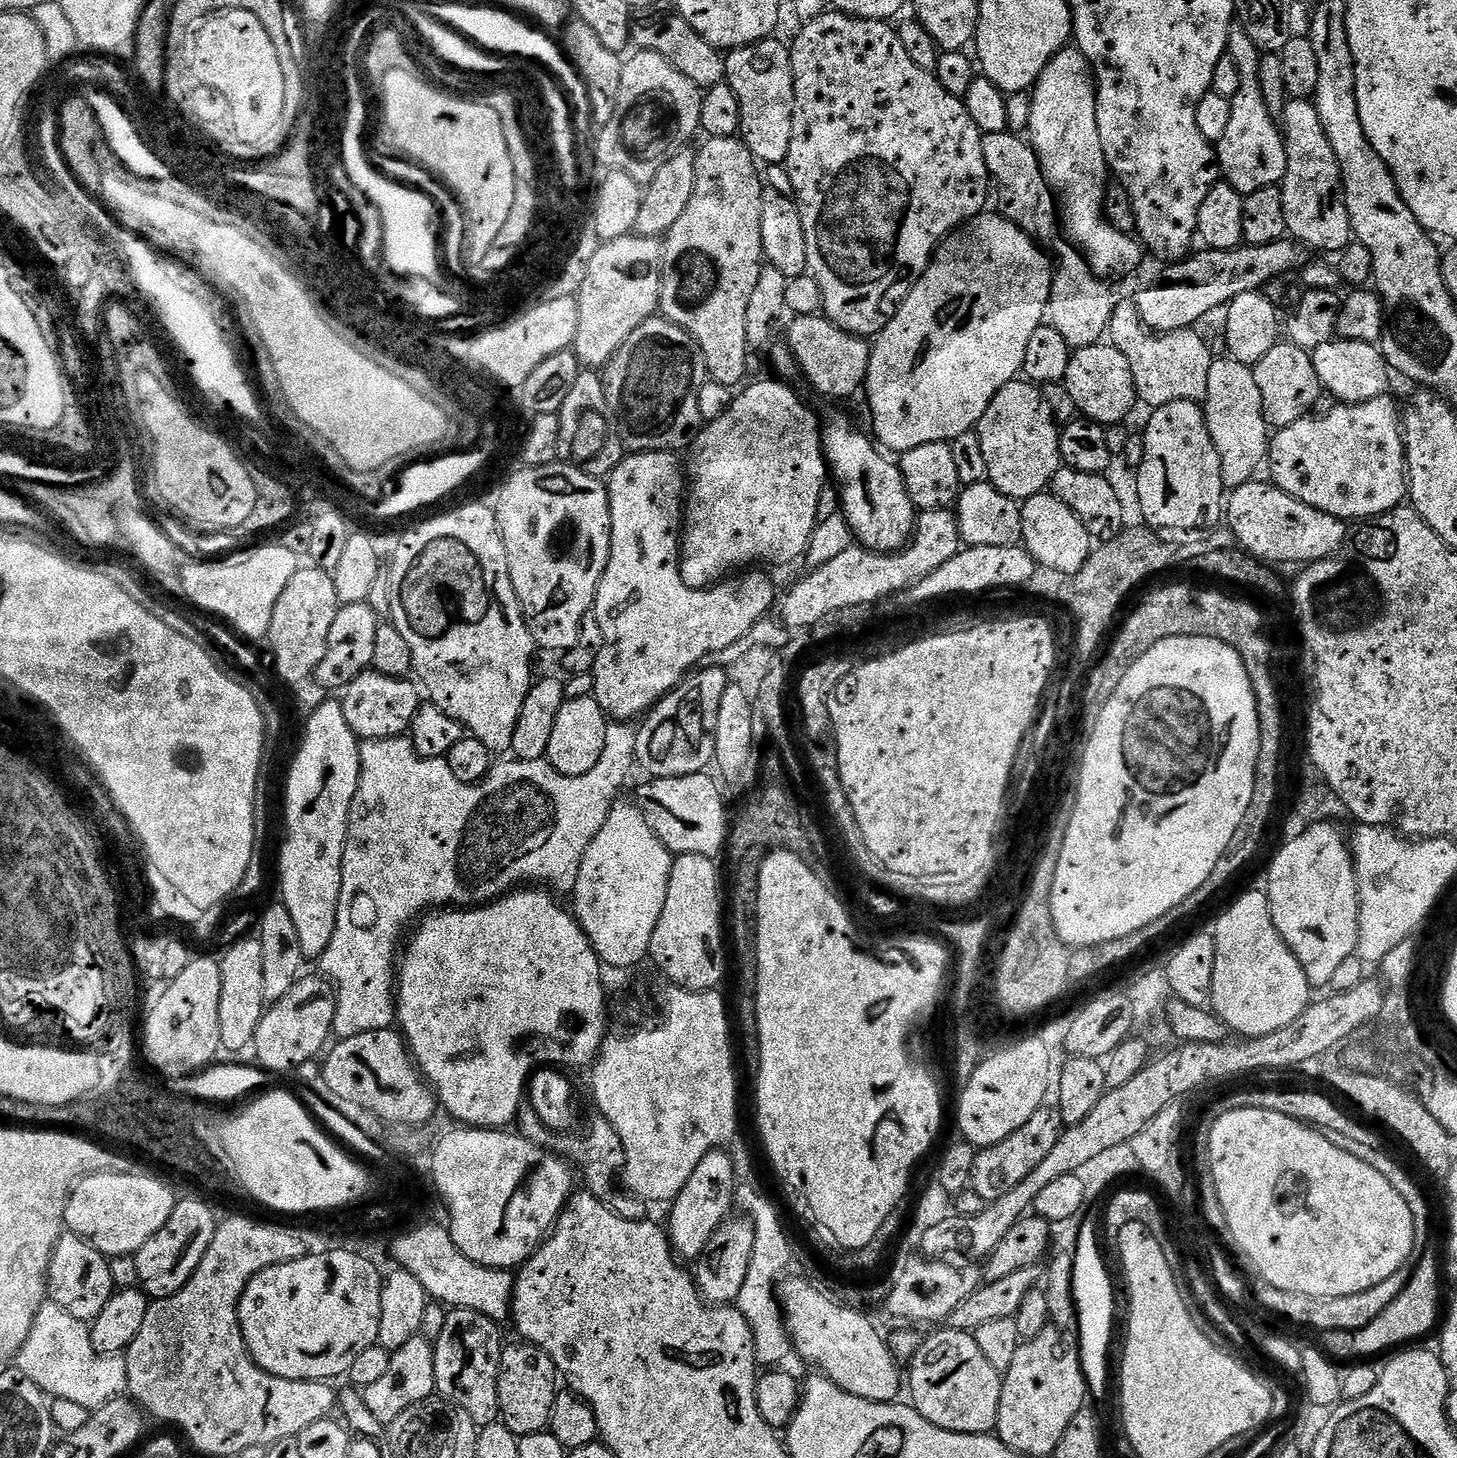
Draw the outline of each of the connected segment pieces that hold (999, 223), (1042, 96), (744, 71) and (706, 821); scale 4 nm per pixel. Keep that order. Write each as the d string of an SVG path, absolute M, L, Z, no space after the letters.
M999 214L988 215L975 216L964 227L957 228L937 248L926 274L922 274L922 278L916 283L914 290L910 290L910 294L902 302L902 306L896 311L892 321L882 329L879 336L875 337L871 345L872 358L868 367L866 393L868 392L868 404L872 407L872 428L876 431L875 439L889 453L903 454L918 446L946 444L958 439L962 434L973 431L979 424L982 414L986 414L990 402L994 402L998 390L1002 390L1002 386L1006 386L1021 375L1026 358L1026 348L1030 346L1030 338L1034 338L1034 330L1041 328L1049 315L1054 264L1052 260L1048 261L1048 256L1044 253L1047 251L1036 241L1031 240L1018 226L1014 226L1014 222L1010 222Z
M1075 46L1061 50L1046 66L1030 92L1032 109L1030 122L1026 132L1044 176L1062 209L1062 228L1069 232L1075 246L1083 252L1092 271L1101 278L1120 276L1123 272L1132 272L1140 264L1142 244L1135 235L1127 236L1119 232L1110 221L1104 217L1104 195L1108 192L1110 169L1106 162L1106 154L1102 150L1102 138L1098 134L1098 114L1096 113L1096 86L1089 60Z
M776 39L761 40L749 47L733 49L727 53L724 64L725 81L737 95L742 108L740 138L759 163L781 164L789 154L790 133L793 129L794 86L791 49Z
M704 772L689 776L662 776L649 779L649 784L637 790L634 797L636 807L669 852L681 856L702 854L716 858L720 851L720 855L725 851L730 836L730 819L724 809L721 785L713 780Z

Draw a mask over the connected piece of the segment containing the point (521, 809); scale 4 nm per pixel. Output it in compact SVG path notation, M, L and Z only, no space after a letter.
M609 723L602 758L598 758L598 762L595 764L594 770L590 770L590 774L567 776L554 770L554 766L548 763L547 759L507 758L508 760L502 761L501 764L500 761L493 763L488 777L478 784L458 782L458 778L454 778L454 773L450 771L447 759L427 760L422 758L414 750L411 739L404 736L392 736L388 740L366 740L361 743L360 781L358 790L354 794L354 802L350 806L348 841L342 862L342 894L338 906L338 922L334 926L334 938L330 938L330 946L326 946L326 950L318 957L318 964L321 968L319 971L331 981L336 989L336 1009L334 1010L332 1031L340 1040L354 1038L354 1034L370 1034L370 1030L392 1028L397 1023L395 987L398 983L398 953L402 948L404 927L408 923L411 925L421 914L427 913L437 906L470 908L481 904L491 904L493 900L499 900L500 897L507 896L509 892L519 889L521 886L547 886L556 894L571 893L575 889L578 882L578 870L582 866L582 858L586 858L586 846L590 846L590 842L594 842L594 834L598 834L598 830L602 830L613 804L617 803L619 796L616 795L619 794L624 779L631 774L632 767L634 769L637 767L636 734L637 729L627 723Z

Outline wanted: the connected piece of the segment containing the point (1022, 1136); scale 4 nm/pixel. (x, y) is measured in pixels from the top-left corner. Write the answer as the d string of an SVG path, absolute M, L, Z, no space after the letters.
M1045 1106L1034 1110L1031 1118L1019 1130L1014 1130L1010 1138L1002 1138L1002 1142L977 1151L970 1188L989 1202L1002 1198L1002 1194L1010 1194L1010 1190L1024 1181L1050 1154L1050 1150L1058 1146L1058 1138L1062 1138L1065 1127L1059 1108Z

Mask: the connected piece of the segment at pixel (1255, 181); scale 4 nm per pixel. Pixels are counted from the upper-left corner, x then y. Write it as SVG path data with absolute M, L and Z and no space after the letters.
M1236 26L1228 36L1226 54L1230 58L1234 58L1234 62L1238 62L1240 85L1238 94L1234 94L1231 98L1230 123L1226 126L1226 134L1222 134L1222 138L1215 141L1214 156L1226 183L1234 191L1249 196L1254 194L1254 190L1274 188L1283 181L1288 155L1284 149L1281 129L1271 110L1266 106L1266 98L1262 94L1260 48L1254 46L1250 34L1246 34L1243 28Z

